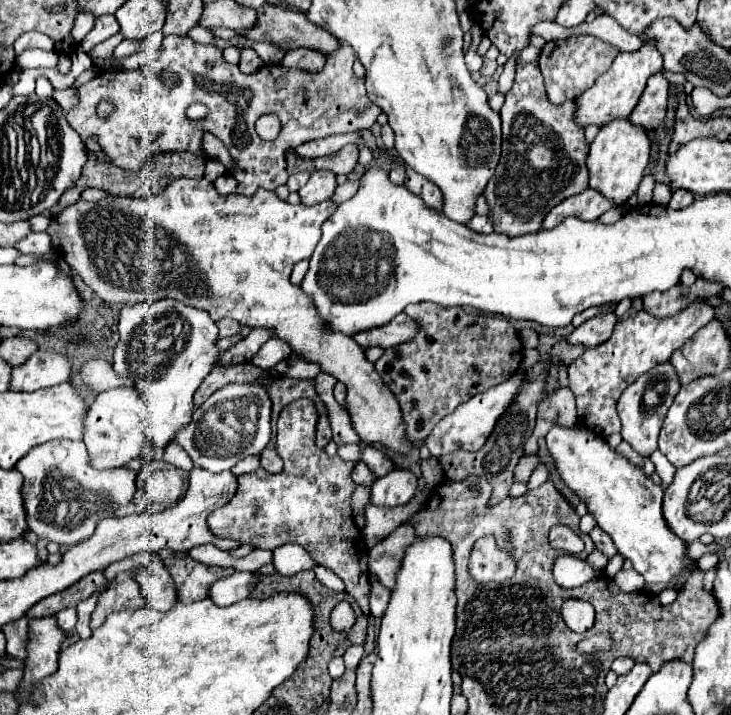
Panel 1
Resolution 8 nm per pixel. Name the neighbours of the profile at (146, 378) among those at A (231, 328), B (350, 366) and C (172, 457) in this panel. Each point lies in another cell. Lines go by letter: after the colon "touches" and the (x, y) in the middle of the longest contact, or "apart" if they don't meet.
A: touches (217, 328)
B: touches (177, 300)
C: touches (165, 445)

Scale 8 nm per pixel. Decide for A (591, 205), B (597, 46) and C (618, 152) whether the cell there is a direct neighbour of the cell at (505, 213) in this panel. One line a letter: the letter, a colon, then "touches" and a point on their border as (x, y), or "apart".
A: touches (560, 202)
B: touches (545, 89)
C: touches (586, 165)

